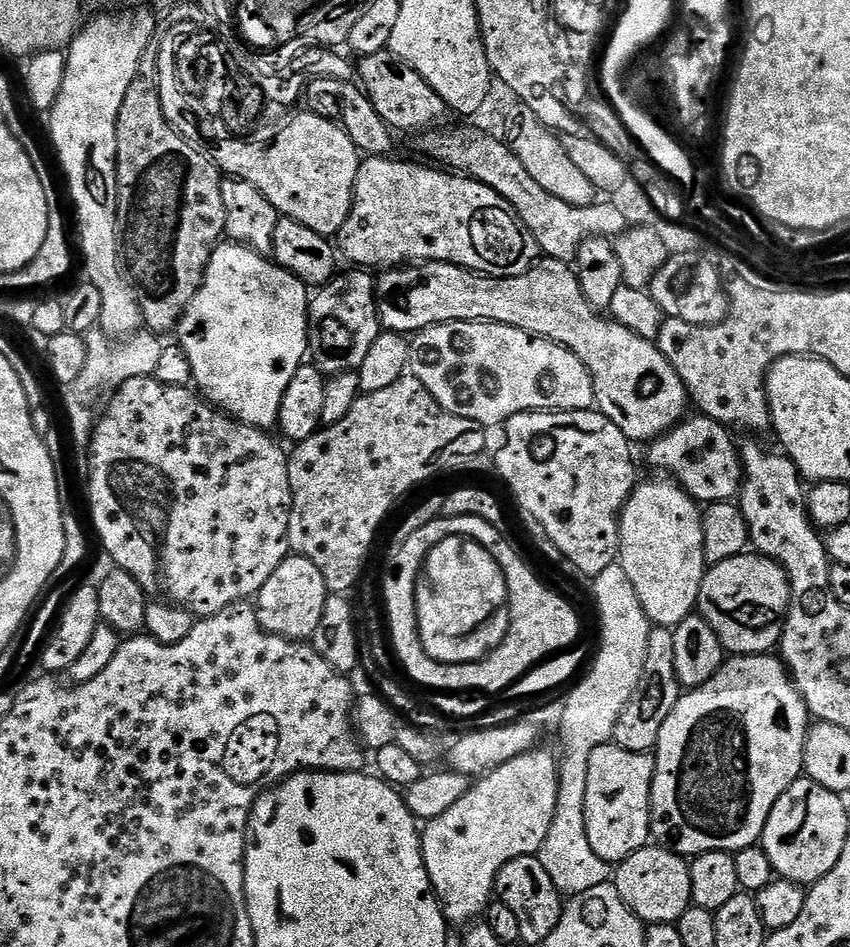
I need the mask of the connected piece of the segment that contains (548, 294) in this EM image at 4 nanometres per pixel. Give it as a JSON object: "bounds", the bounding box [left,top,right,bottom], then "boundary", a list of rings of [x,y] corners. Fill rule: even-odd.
{"bounds":[376,258,689,442],"boundary":[[[541,258],[530,270],[522,274],[499,277],[482,276],[456,264],[429,260],[411,266],[389,268],[381,276],[384,277],[376,280],[376,312],[380,315],[381,325],[387,331],[415,334],[435,324],[475,320],[485,324],[514,326],[518,330],[529,332],[531,336],[541,336],[570,349],[590,374],[596,395],[595,407],[606,418],[610,418],[610,422],[614,422],[618,430],[622,430],[629,442],[651,442],[657,436],[663,436],[685,419],[689,411],[688,388],[682,382],[682,378],[678,378],[674,366],[670,366],[668,359],[662,355],[653,341],[632,333],[614,319],[603,320],[604,316],[598,314],[583,296],[579,278],[571,263]]]}

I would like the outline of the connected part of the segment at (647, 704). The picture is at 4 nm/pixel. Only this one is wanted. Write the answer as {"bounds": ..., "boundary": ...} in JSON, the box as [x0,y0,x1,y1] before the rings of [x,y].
{"bounds":[611,626,682,753],"boundary":[[[656,626],[646,642],[646,662],[642,665],[642,678],[630,702],[626,702],[611,739],[611,743],[617,744],[622,750],[651,753],[658,742],[658,734],[662,731],[662,722],[670,718],[670,710],[674,710],[674,706],[680,701],[682,689],[674,670],[672,634],[673,629]]]}

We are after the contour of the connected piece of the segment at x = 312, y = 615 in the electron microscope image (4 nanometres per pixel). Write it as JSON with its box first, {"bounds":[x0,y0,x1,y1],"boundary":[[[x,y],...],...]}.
{"bounds":[254,554,329,642],"boundary":[[[290,554],[281,562],[278,570],[274,570],[274,574],[270,574],[266,586],[262,586],[260,593],[255,596],[254,611],[258,622],[264,627],[264,631],[269,632],[272,636],[285,636],[288,640],[308,642],[318,630],[318,622],[322,622],[322,610],[326,610],[329,595],[326,582],[322,578],[322,570],[318,570],[318,566],[314,566],[314,562]]]}

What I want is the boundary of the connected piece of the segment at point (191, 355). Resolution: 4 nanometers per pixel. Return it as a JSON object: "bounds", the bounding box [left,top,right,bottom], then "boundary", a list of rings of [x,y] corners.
{"bounds":[174,242,309,429],"boundary":[[[235,242],[217,244],[212,251],[200,293],[190,302],[174,329],[175,335],[180,335],[178,343],[190,362],[192,379],[199,395],[233,420],[249,424],[251,428],[275,429],[280,419],[282,394],[286,394],[290,378],[294,378],[309,355],[309,303],[308,285],[265,253]]]}

